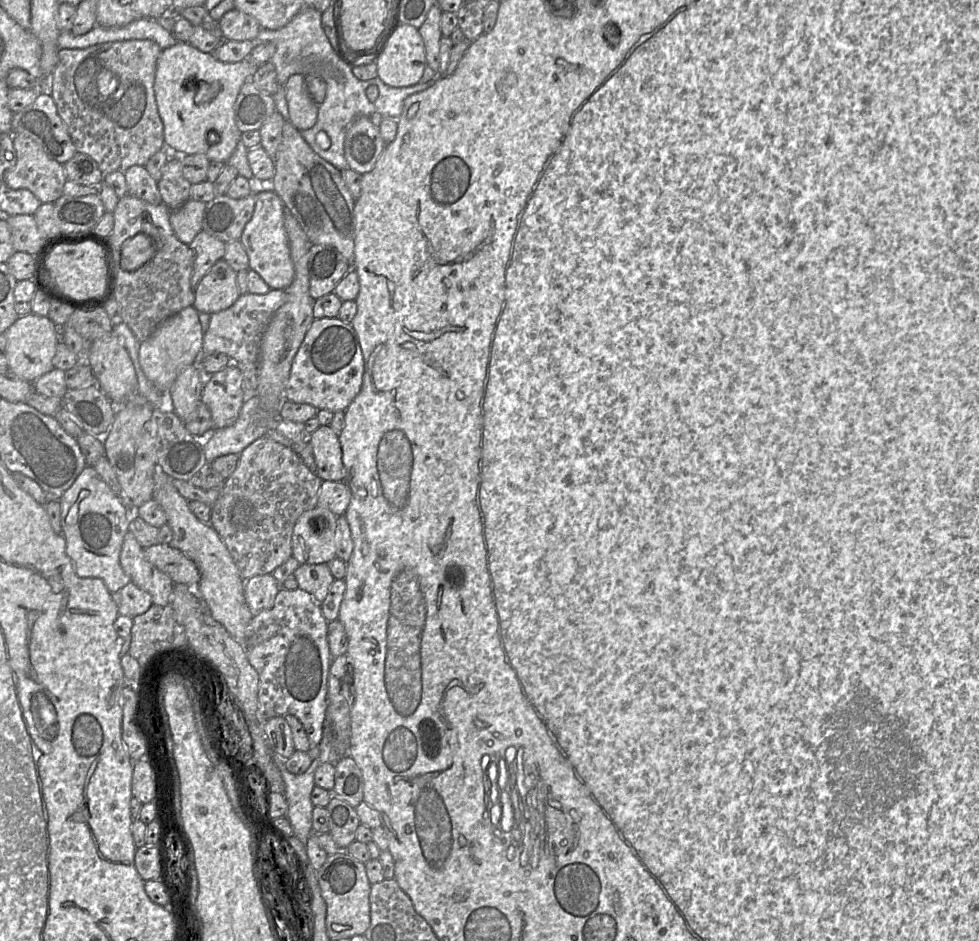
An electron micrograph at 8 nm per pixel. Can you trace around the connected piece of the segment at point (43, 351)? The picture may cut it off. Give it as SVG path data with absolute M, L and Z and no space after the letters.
M29 313L18 319L4 332L6 349L4 354L8 361L9 370L20 378L33 383L43 374L54 368L53 358L60 340L60 329L48 316Z

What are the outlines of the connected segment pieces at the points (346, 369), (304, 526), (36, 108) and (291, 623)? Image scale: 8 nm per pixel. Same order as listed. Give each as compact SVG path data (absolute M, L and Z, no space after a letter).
M339 317L314 319L293 359L284 399L310 404L318 410L327 409L332 413L345 411L361 390L363 376L364 357L358 335L352 324L343 322Z
M315 506L297 519L292 533L292 556L300 564L328 563L336 557L337 516Z
M40 93L31 105L15 112L11 126L12 135L31 138L49 157L61 164L69 161L77 152L50 94Z
M281 588L273 607L252 617L243 643L248 661L258 673L257 720L266 722L276 716L294 715L302 723L312 747L317 747L322 739L327 709L328 674L333 660L328 646L327 626L320 604L309 593L300 588Z

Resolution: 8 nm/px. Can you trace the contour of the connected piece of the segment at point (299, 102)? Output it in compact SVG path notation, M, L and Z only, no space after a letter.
M293 74L283 85L288 104L288 120L299 131L312 128L318 115L318 106L306 88L305 78Z

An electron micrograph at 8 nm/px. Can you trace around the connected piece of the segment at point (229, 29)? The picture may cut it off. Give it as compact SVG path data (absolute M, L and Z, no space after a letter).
M237 9L226 12L218 23L224 40L256 41L261 29L254 17Z

